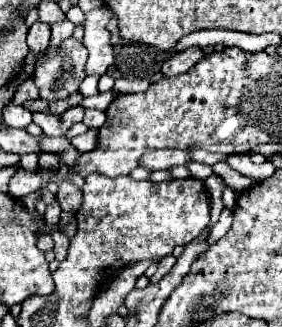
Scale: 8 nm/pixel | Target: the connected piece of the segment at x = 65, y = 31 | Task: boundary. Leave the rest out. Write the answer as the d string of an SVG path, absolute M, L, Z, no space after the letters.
M67 17L63 19L63 23L51 25L51 45L49 45L49 49L51 51L57 51L57 45L61 45L63 39L71 37L73 35L73 29L75 29L75 25Z

